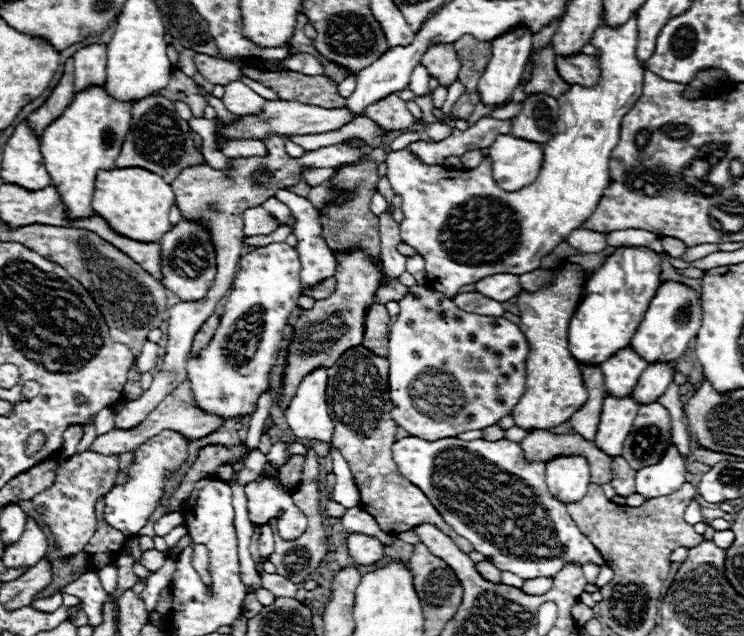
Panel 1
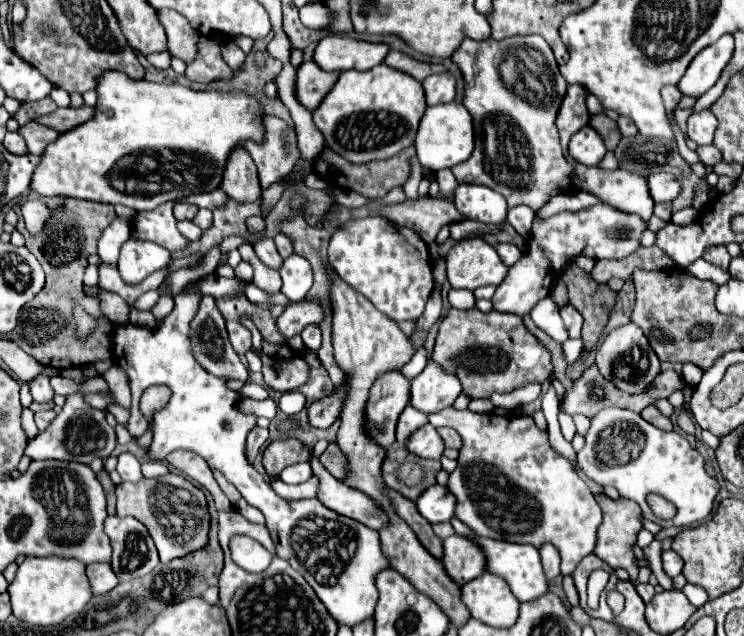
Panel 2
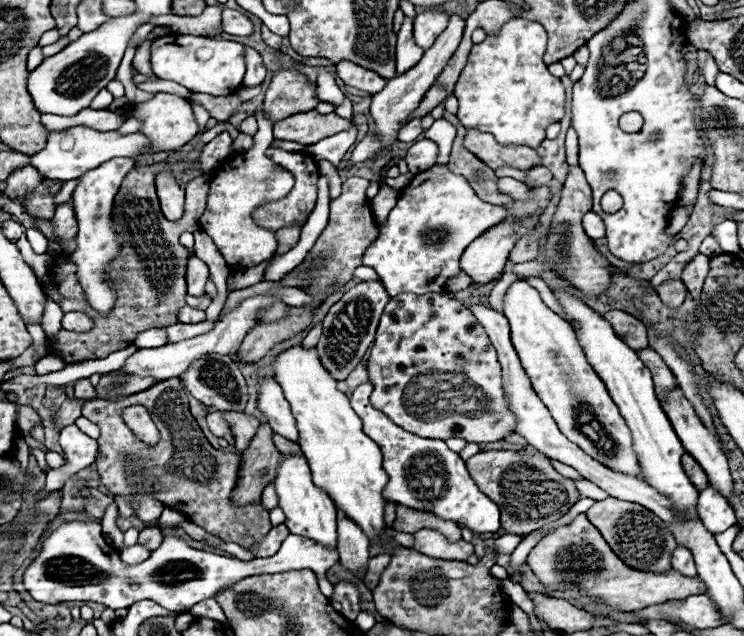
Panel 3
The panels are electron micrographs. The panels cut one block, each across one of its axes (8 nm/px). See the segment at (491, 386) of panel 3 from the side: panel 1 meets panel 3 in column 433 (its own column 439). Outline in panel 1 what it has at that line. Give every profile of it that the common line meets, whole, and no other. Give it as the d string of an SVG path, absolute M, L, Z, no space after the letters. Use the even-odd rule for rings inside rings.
M410 286L408 294L400 300L400 314L390 326L388 344L388 386L394 404L392 418L410 436L438 440L458 436L466 430L488 428L510 414L524 394L528 342L520 328L506 318L468 314L444 294L436 294L426 286ZM430 368L454 376L462 388L466 402L452 416L430 418L412 404L410 386L416 378L430 372Z

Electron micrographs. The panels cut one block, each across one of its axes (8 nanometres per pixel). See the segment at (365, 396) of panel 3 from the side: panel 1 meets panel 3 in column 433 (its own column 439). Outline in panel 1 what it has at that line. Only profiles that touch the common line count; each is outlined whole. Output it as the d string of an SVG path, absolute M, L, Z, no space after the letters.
M406 436L402 440L398 440L394 444L394 462L396 466L400 466L400 472L416 486L420 486L420 490L424 490L424 494L428 496L428 500L436 506L436 510L442 514L442 518L462 536L466 538L474 550L482 552L486 556L486 560L490 560L496 568L500 570L510 570L514 574L518 574L520 578L540 578L540 576L554 576L562 566L564 562L570 562L570 560L576 560L580 564L586 564L586 562L594 562L594 564L604 564L604 558L600 556L600 552L596 550L596 546L578 530L576 522L568 516L566 512L566 504L552 498L552 494L548 492L546 488L546 480L544 480L544 462L526 462L524 456L522 456L522 448L518 442L510 442L506 438L502 440L496 440L496 442L490 442L490 440L470 440L470 442L464 442L464 440L458 440L458 438L442 438L442 440L434 440L434 442L428 442L428 440L422 440L422 438L416 438L416 436Z

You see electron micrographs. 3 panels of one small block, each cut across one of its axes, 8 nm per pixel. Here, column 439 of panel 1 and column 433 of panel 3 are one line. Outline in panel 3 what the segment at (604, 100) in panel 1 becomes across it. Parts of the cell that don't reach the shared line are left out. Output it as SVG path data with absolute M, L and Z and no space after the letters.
M436 164L430 170L416 174L410 186L400 192L398 204L392 208L386 224L380 228L376 242L372 242L372 246L368 246L364 254L364 266L370 266L378 272L390 296L398 296L404 292L448 292L448 278L456 274L456 264L468 242L472 242L472 238L478 238L484 230L488 230L488 226L502 222L504 218L508 218L506 210L480 200L464 176L450 172L448 166Z

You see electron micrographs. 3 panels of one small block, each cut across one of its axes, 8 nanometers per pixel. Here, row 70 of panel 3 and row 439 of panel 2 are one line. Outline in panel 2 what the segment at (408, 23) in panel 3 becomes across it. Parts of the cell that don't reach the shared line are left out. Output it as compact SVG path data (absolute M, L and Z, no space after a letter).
M406 406L404 412L402 412L400 418L398 418L398 430L396 430L396 440L398 440L398 444L402 446L404 440L408 440L410 432L414 432L416 428L420 428L424 422L428 422L428 420L426 420L426 414L422 414L420 410L416 410L414 406Z

